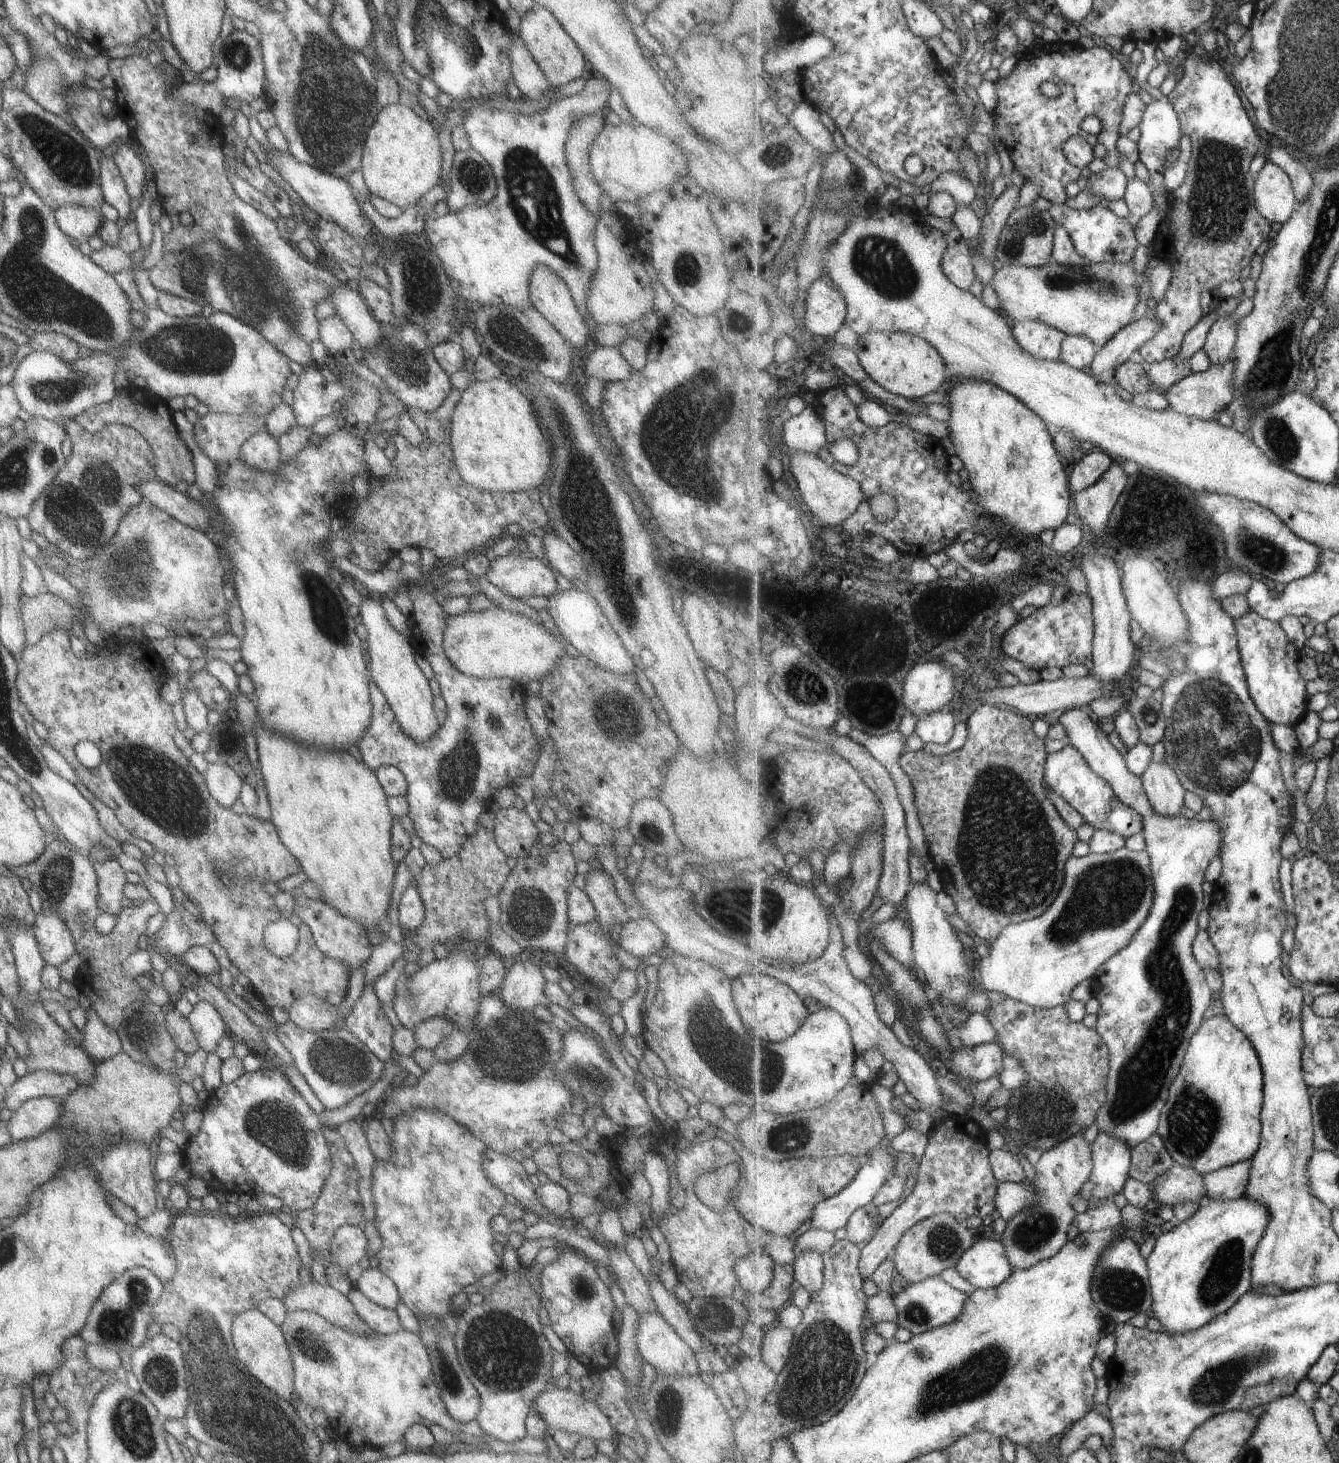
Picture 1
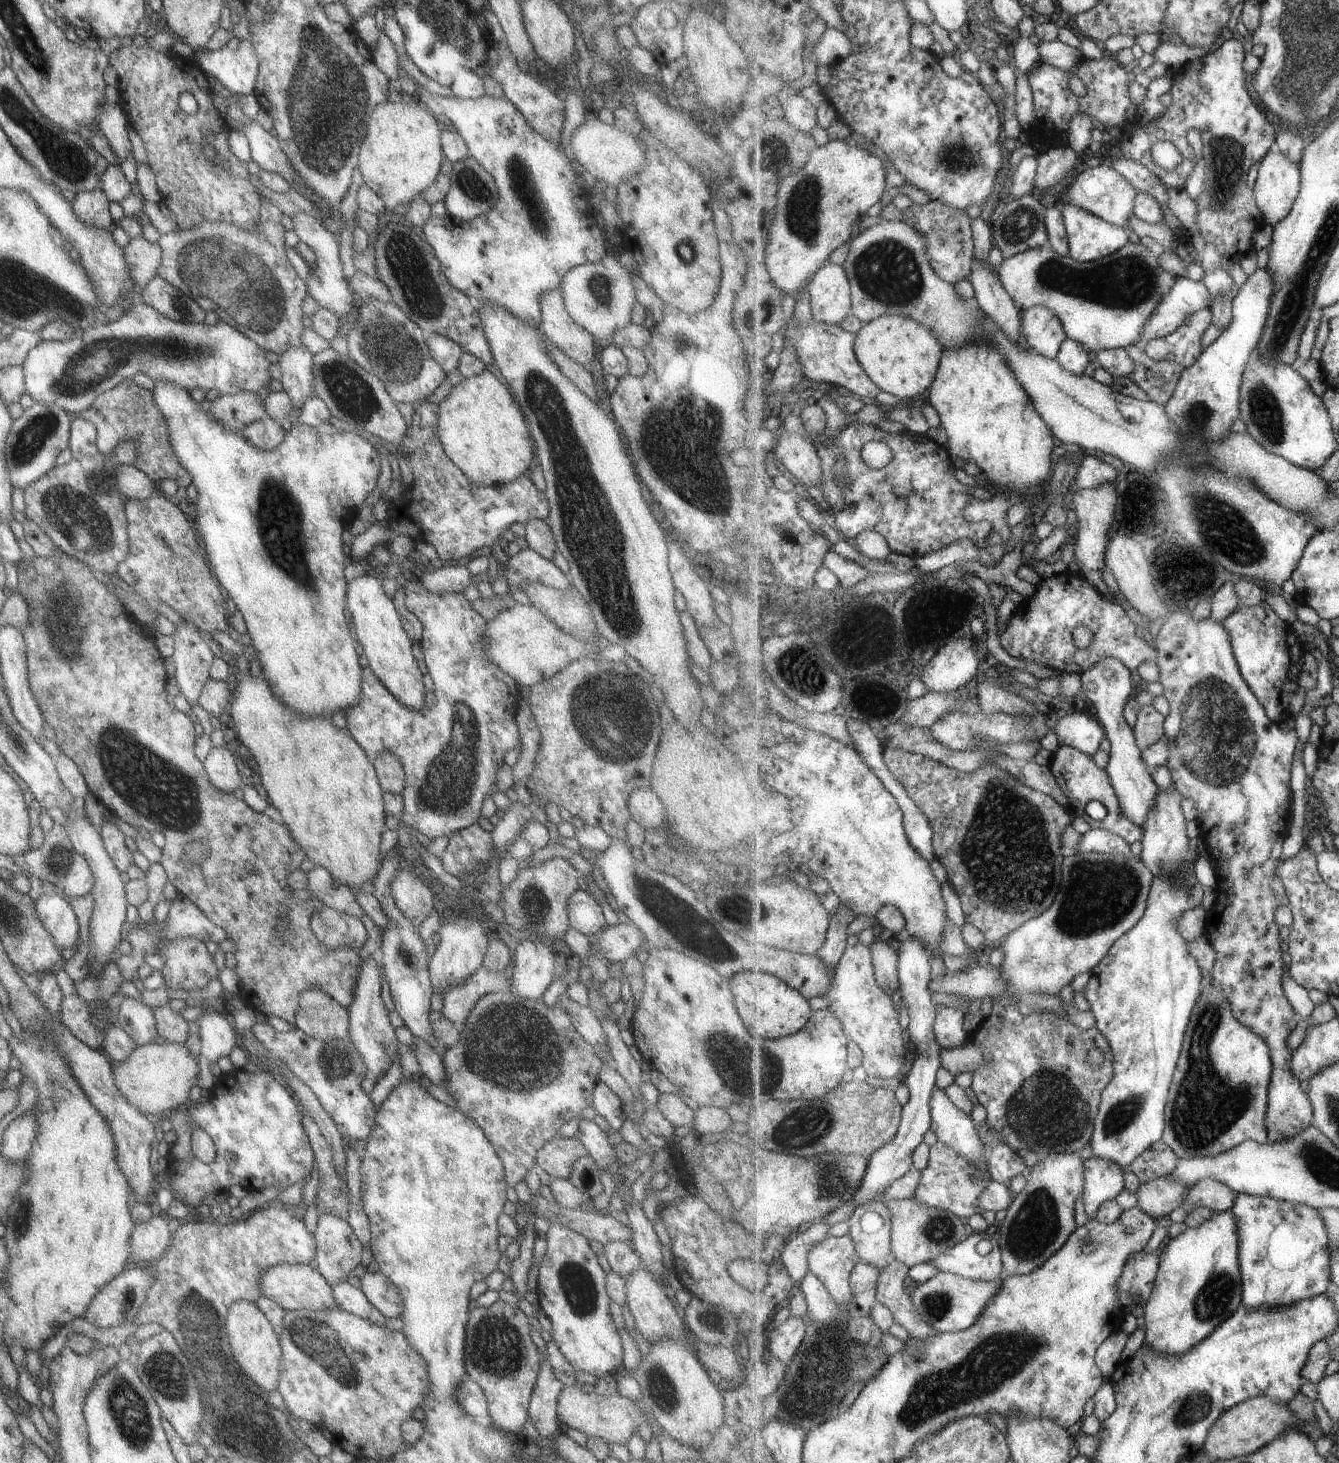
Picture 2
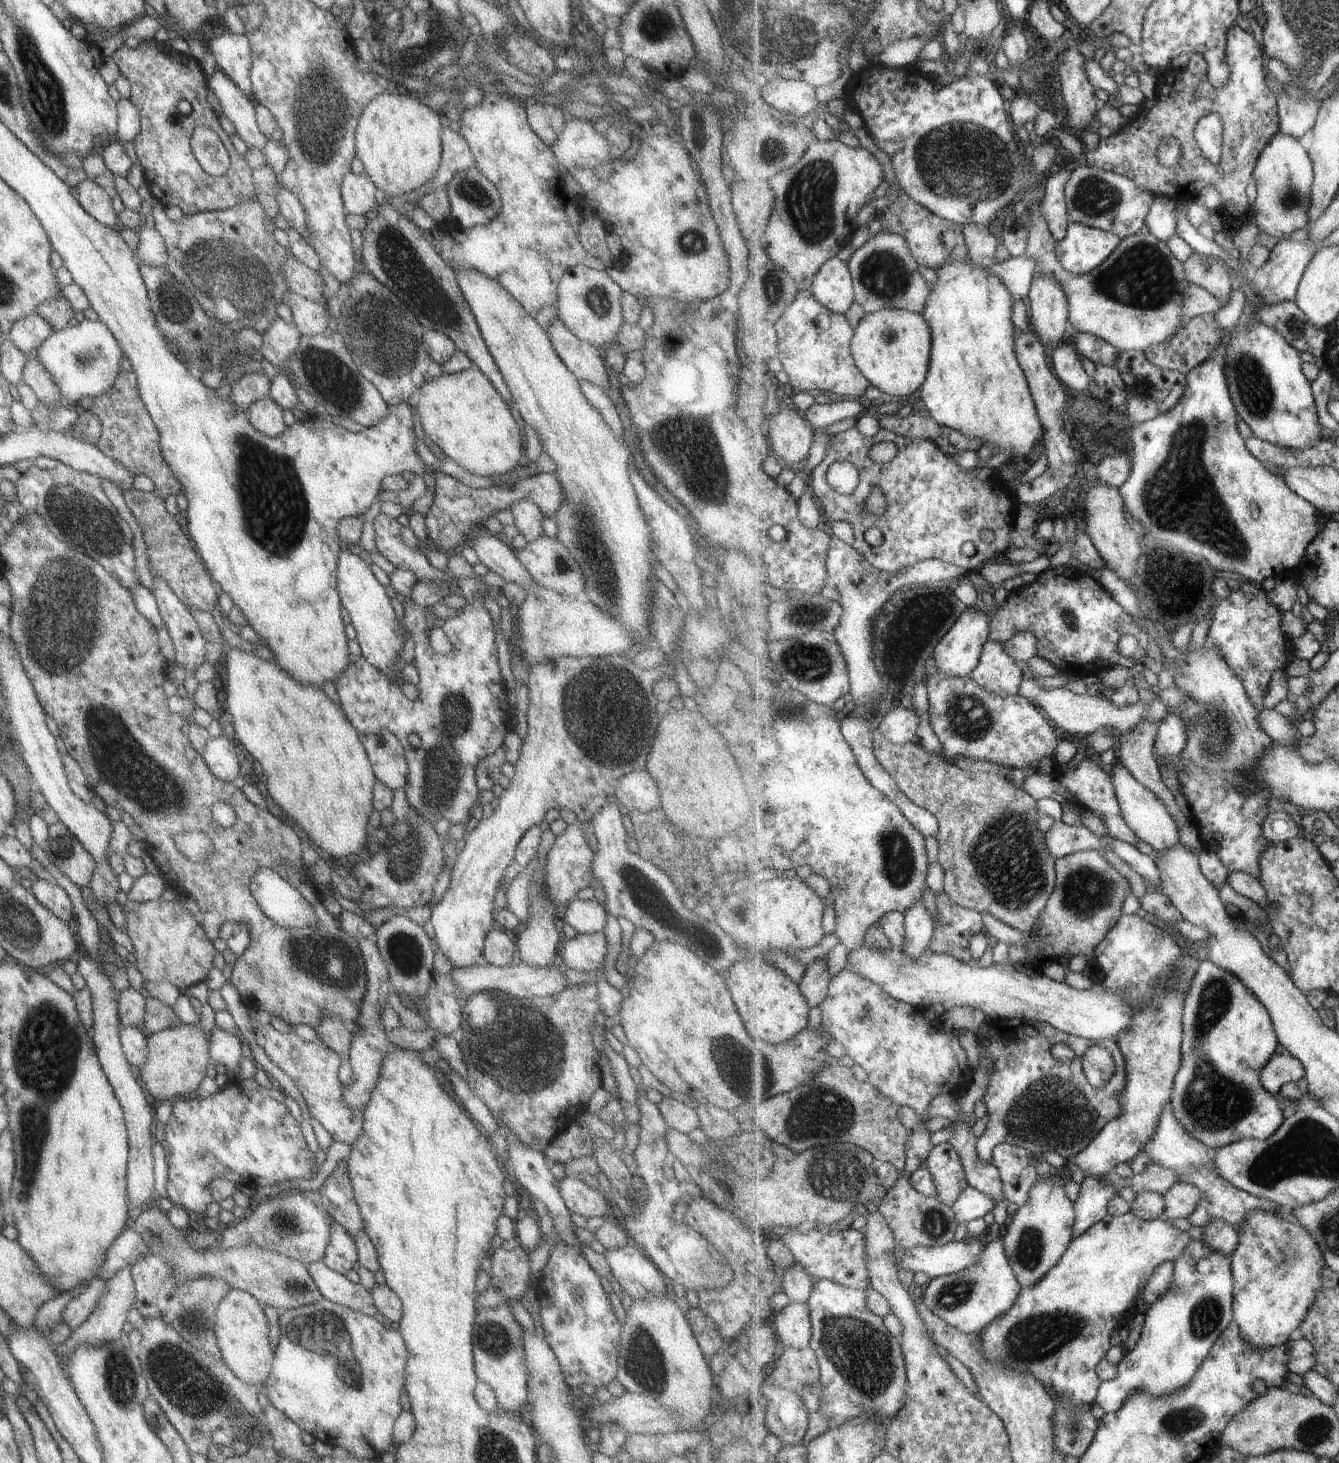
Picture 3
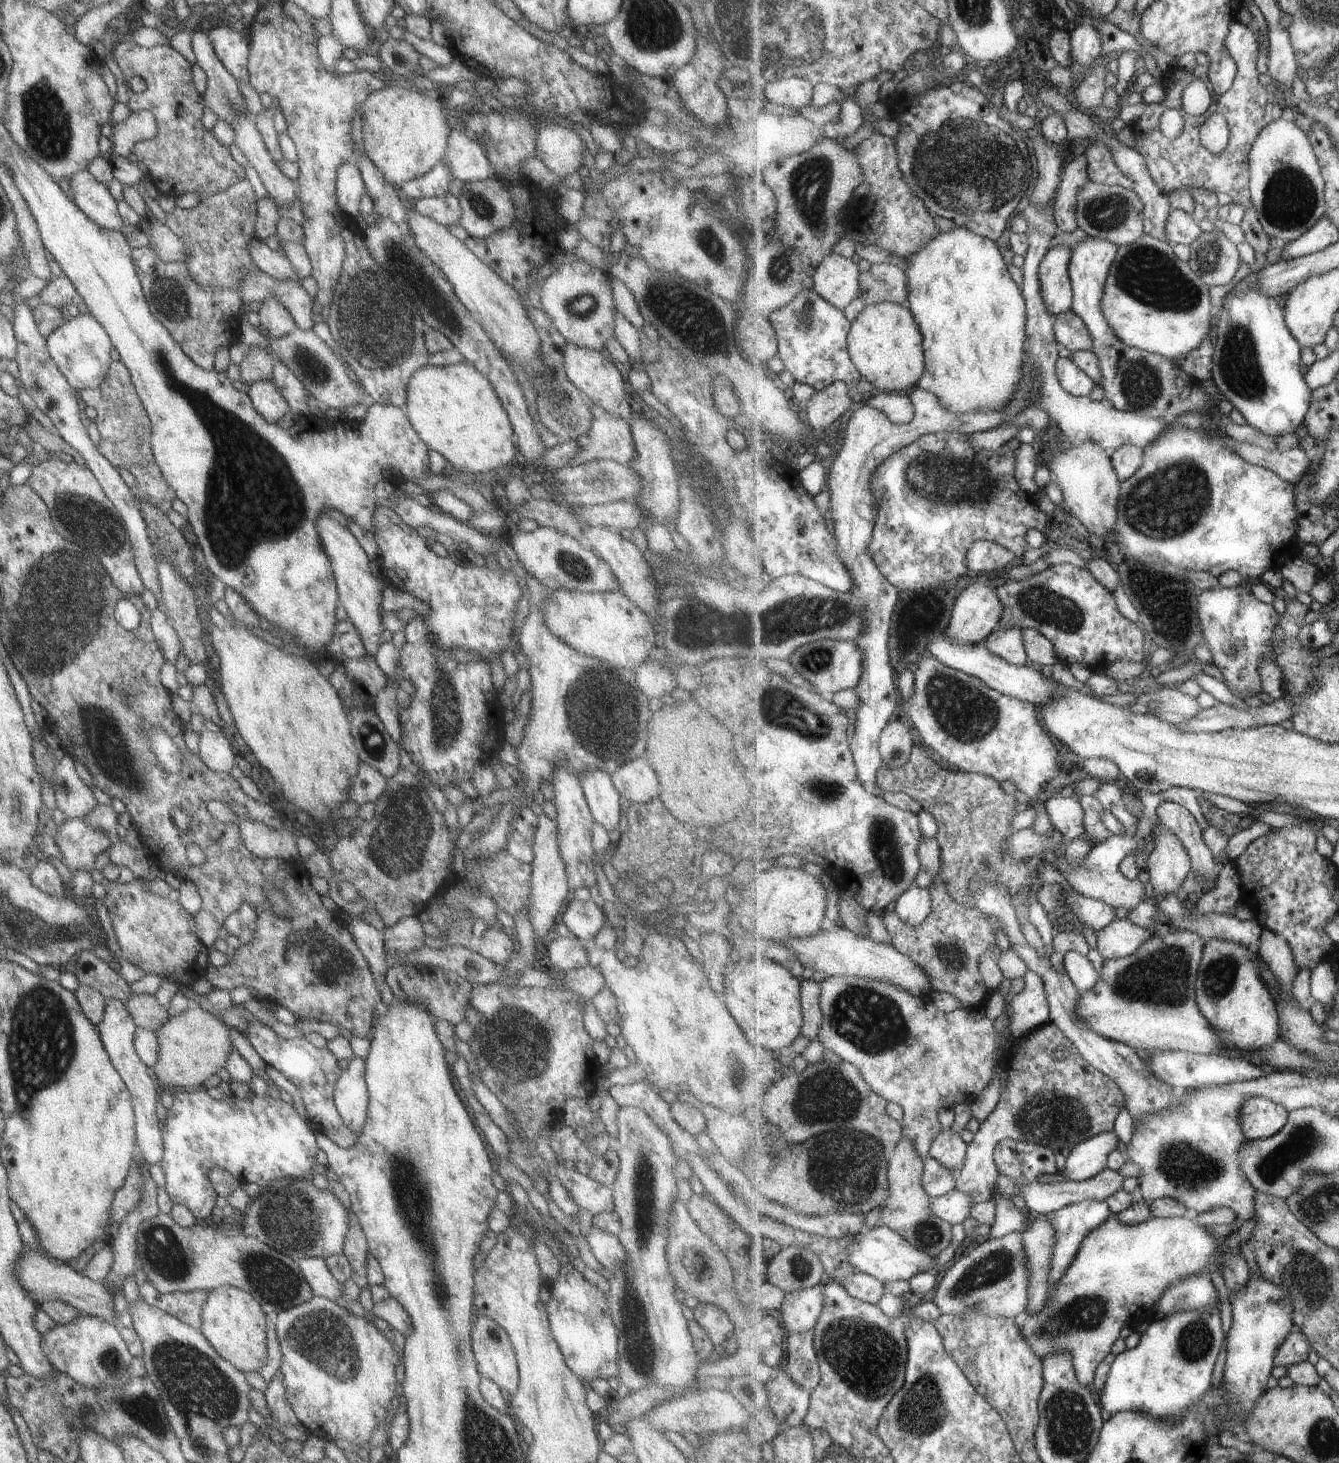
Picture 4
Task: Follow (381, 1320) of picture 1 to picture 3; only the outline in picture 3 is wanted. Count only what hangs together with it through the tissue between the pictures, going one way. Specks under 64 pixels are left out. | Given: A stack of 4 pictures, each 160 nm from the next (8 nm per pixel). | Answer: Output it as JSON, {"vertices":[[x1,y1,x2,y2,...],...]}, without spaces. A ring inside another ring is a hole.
{"vertices":[[321,1260,311,1261,304,1267,323,1299,364,1315,375,1314,376,1308,373,1306,370,1292,359,1283,353,1283,344,1275,329,1270]]}

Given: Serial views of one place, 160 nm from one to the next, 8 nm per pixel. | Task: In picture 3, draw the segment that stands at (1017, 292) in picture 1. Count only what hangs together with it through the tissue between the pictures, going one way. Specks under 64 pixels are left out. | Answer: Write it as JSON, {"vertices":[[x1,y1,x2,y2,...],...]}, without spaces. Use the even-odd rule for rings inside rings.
{"vertices":[[1033,206,1030,215,1032,216,1031,232,1025,255,1036,262,1034,278,1051,275,1062,284,1064,291,1068,294,1069,326,1072,329,1102,338,1120,351,1144,351,1146,348,1172,339,1176,332,1181,332,1185,324,1184,300,1187,299,1188,286,1191,284,1187,280,1184,263,1179,262,1173,256,1173,252,1169,250,1169,246,1164,241,1151,234,1131,235,1122,239,1120,246,1104,263,1089,272,1076,275,1065,269,1061,259,1058,258,1056,253,1058,243,1049,230,1040,206]]}

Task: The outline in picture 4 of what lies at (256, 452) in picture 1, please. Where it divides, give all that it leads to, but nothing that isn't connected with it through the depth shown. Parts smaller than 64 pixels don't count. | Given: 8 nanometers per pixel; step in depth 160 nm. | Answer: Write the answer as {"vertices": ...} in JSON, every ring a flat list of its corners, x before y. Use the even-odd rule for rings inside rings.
{"vertices":[[270,380,250,384,247,396,259,416,268,423,276,423,288,410,281,393]]}

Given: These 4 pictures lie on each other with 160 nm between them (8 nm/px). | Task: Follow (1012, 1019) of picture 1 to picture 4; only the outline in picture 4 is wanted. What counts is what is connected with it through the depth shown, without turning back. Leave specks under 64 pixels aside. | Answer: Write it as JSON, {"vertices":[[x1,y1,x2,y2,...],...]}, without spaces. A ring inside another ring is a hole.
{"vertices":[[1049,1022,1025,1038,1020,1051,1006,1056,1004,1064,1008,1075,999,1104,989,1118,979,1124,968,1145,965,1166,956,1178,956,1188,969,1193,976,1203,991,1201,995,1194,1001,1176,994,1157,999,1142,1015,1139,1043,1145,1055,1152,1066,1148,1071,1151,1098,1134,1113,1131,1117,1117,1127,1108,1124,1089,1112,1077,1089,1064,1057,1024],[1057,1049,1067,1050,1069,1056,1056,1060,1053,1052]]}

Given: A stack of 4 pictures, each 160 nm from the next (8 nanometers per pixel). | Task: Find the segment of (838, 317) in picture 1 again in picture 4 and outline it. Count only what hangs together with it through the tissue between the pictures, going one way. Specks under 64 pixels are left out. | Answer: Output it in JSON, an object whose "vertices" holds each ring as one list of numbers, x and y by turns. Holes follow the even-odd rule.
{"vertices":[[832,252,816,268,813,289,833,306,844,309,860,296,861,273,855,260]]}

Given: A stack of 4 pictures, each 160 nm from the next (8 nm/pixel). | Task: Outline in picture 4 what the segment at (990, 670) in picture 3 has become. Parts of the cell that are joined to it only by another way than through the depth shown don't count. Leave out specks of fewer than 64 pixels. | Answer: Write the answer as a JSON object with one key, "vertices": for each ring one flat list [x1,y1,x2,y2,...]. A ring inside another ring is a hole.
{"vertices":[[1000,627,985,640,989,650,1003,657,1009,664,1023,666,1029,662,1025,646,1024,632,1020,628,1005,629]]}

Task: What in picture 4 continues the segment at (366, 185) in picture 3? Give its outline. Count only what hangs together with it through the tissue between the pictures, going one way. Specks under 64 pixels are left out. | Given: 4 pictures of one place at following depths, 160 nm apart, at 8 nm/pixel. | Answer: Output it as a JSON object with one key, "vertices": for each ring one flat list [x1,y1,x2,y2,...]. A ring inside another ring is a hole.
{"vertices":[[341,163,335,175,335,194,343,214,355,220,360,215,358,204,365,187,355,163]]}

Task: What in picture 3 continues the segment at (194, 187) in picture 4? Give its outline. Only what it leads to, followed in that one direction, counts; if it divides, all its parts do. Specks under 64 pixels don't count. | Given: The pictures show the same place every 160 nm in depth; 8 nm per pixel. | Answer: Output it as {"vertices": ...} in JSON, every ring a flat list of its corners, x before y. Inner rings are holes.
{"vertices":[[142,40,135,48,129,48,121,44,110,55,116,64,120,75,127,78,130,84,129,100,137,109,139,117,139,130,132,140,134,153,142,166,144,182,151,194,163,207,177,206,183,215,198,213,201,211,218,211,231,208,242,201,251,201,255,198,251,180,252,171,247,166,245,159,233,149,229,135,219,127,218,117,213,113,207,103,206,79,201,70,200,63,190,54,184,54,173,50,169,44,159,43,155,40],[179,100,187,100,191,106,191,112,181,115,176,109],[195,127,211,128,219,137,228,152,228,167,221,175,208,175,192,157,190,153,190,136]]}

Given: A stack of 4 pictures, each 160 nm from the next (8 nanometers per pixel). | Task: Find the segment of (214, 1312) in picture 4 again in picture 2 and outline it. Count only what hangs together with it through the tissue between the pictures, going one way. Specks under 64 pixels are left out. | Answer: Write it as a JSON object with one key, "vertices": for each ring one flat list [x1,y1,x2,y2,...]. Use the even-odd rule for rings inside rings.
{"vertices":[[249,1301,231,1303,222,1324,230,1351,238,1367,262,1390,276,1390,280,1367,278,1335,265,1315]]}

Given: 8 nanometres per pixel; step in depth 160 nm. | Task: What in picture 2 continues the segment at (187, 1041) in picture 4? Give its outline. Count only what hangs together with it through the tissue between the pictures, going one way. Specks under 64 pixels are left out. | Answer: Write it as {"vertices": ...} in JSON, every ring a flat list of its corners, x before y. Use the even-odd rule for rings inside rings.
{"vertices":[[155,1040,133,1047,124,1061,111,1065,117,1092,138,1113,159,1119,188,1100,188,1090,195,1085,198,1069,197,1060,184,1045]]}

